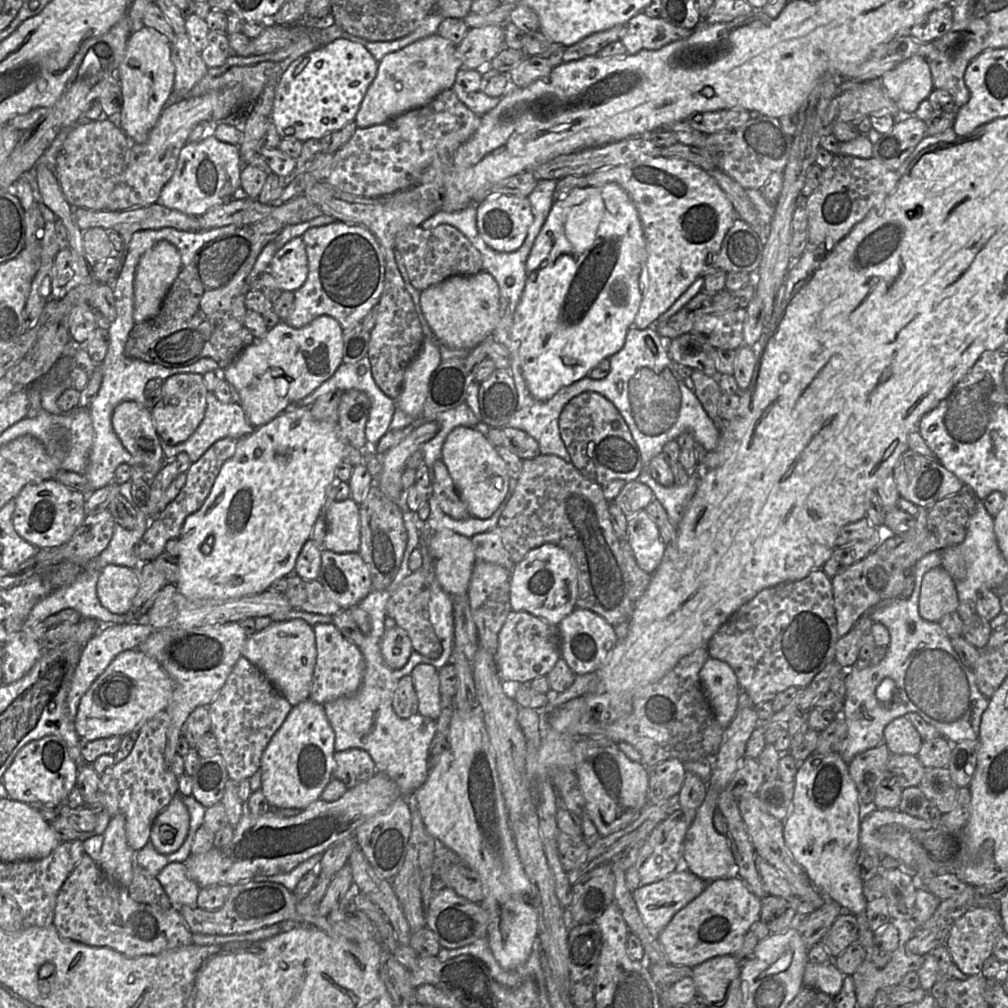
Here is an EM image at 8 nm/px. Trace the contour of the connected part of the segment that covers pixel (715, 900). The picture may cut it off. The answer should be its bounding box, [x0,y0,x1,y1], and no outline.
[658,877,761,968]

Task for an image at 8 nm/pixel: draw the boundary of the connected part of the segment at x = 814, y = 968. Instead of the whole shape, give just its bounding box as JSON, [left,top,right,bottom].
[803,960,843,998]

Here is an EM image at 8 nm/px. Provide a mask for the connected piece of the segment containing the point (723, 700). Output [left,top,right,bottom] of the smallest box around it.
[699,657,740,729]

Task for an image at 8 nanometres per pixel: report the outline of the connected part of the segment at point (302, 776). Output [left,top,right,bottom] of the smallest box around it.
[260,699,335,810]

